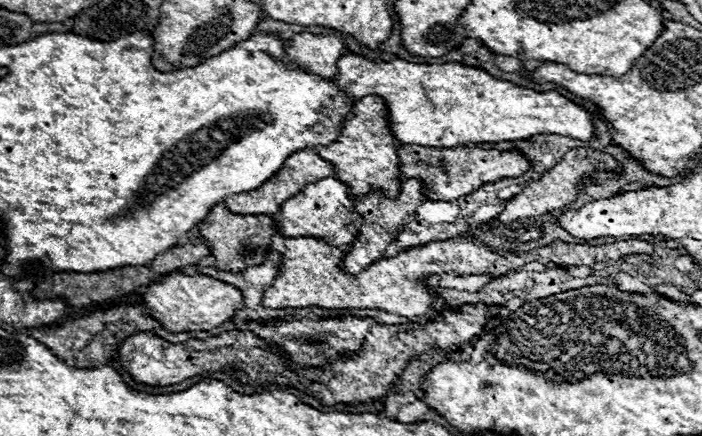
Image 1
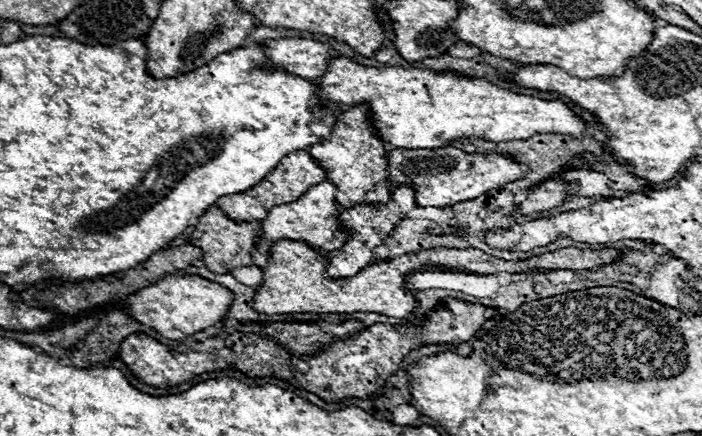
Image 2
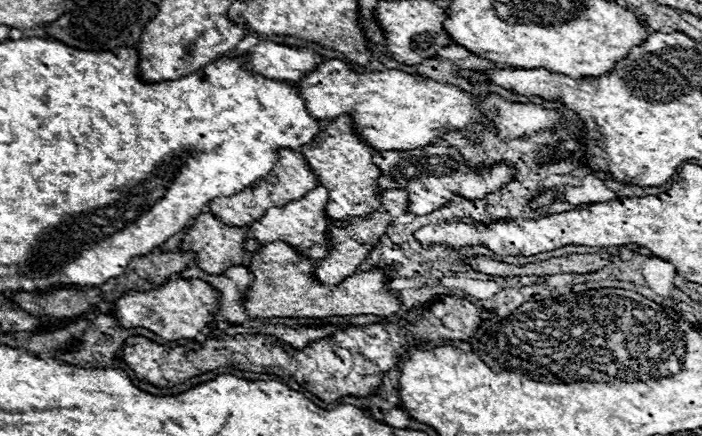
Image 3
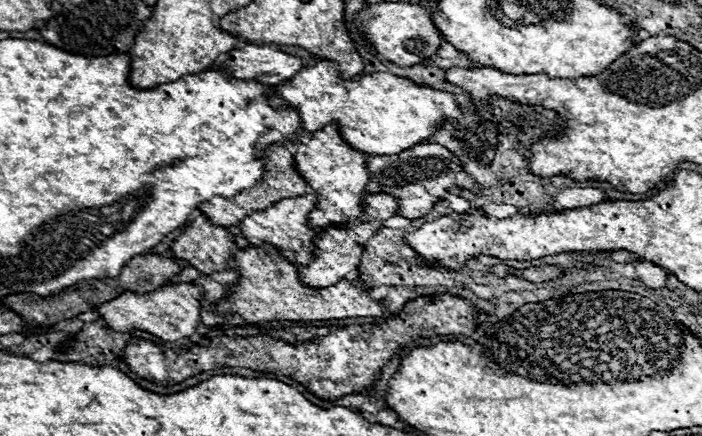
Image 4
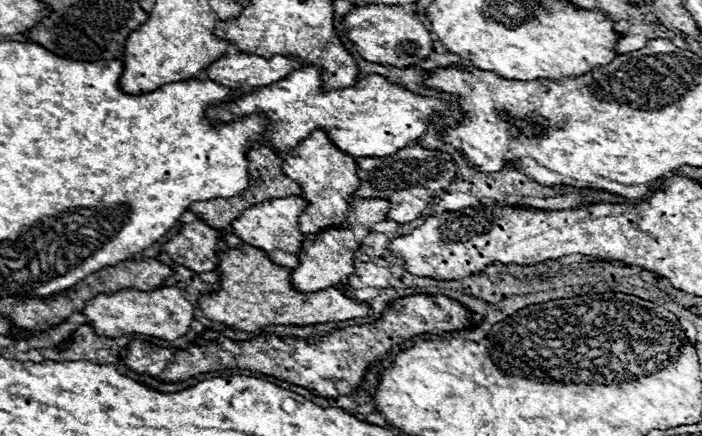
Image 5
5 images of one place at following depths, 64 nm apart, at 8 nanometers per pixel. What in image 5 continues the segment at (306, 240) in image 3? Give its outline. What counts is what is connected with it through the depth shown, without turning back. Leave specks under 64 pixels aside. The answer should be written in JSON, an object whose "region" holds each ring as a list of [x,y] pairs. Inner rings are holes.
{"region":[[[294,196],[294,200],[268,200],[266,204],[254,204],[254,208],[246,208],[246,212],[234,220],[232,230],[242,242],[264,250],[274,264],[294,268],[298,264],[296,252],[304,240],[304,236],[298,232],[296,216],[304,206],[306,202],[300,196]]]}

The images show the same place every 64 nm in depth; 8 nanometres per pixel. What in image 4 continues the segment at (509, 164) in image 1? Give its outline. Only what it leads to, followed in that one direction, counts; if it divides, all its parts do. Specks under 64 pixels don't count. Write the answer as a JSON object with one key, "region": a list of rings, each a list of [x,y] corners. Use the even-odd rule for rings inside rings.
{"region":[[[418,144],[392,156],[366,156],[366,168],[370,176],[366,192],[368,194],[386,192],[396,196],[398,200],[396,216],[408,220],[422,218],[424,214],[428,214],[434,202],[440,200],[442,194],[450,190],[450,186],[462,186],[470,192],[480,192],[472,178],[464,172],[460,160],[440,144]]]}

